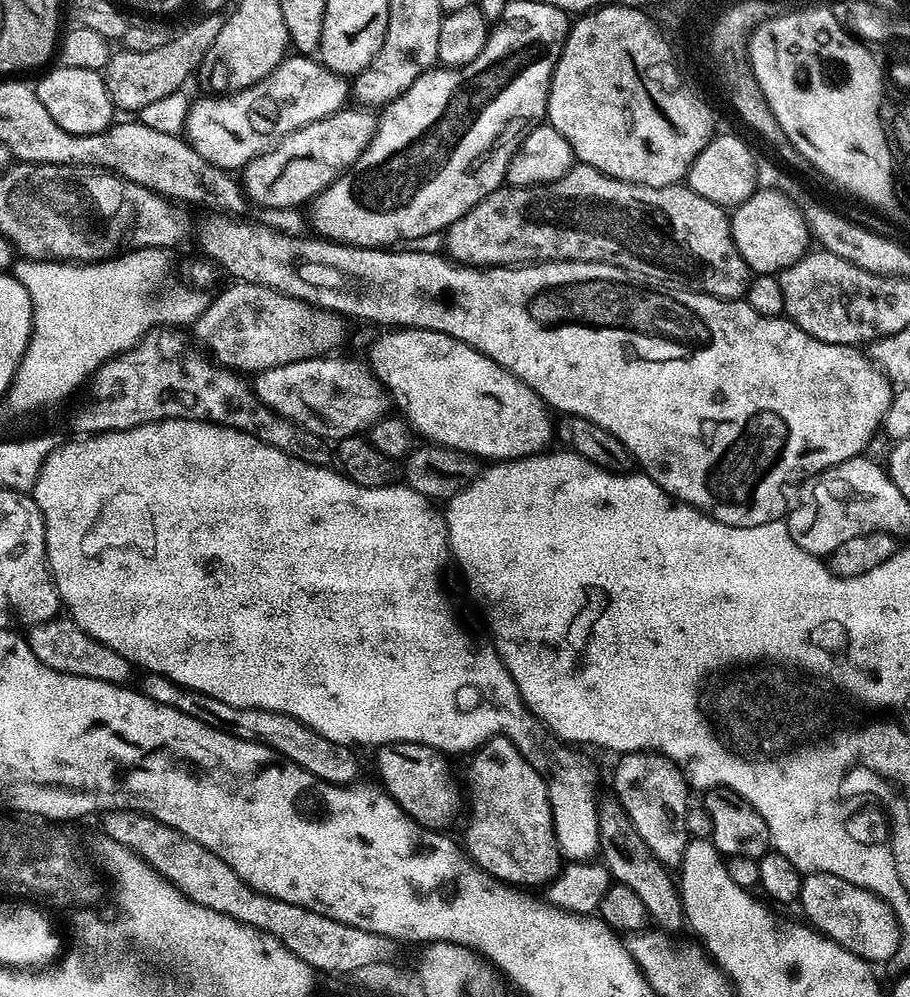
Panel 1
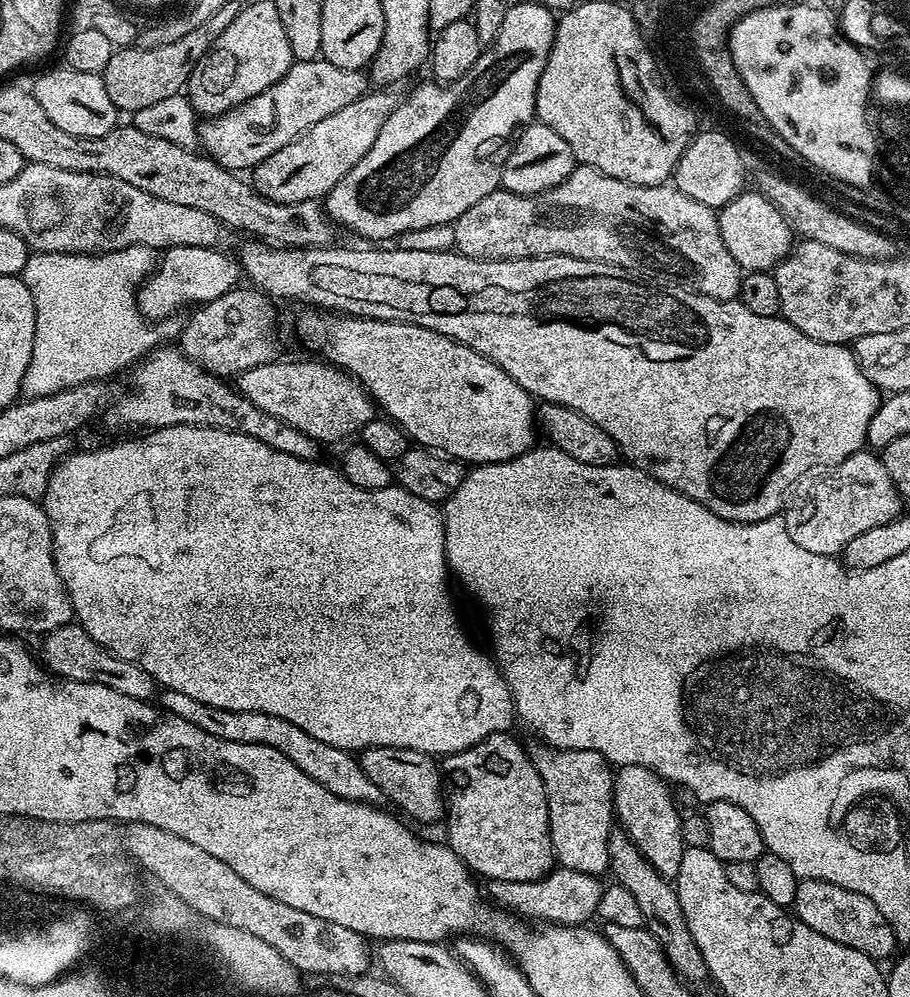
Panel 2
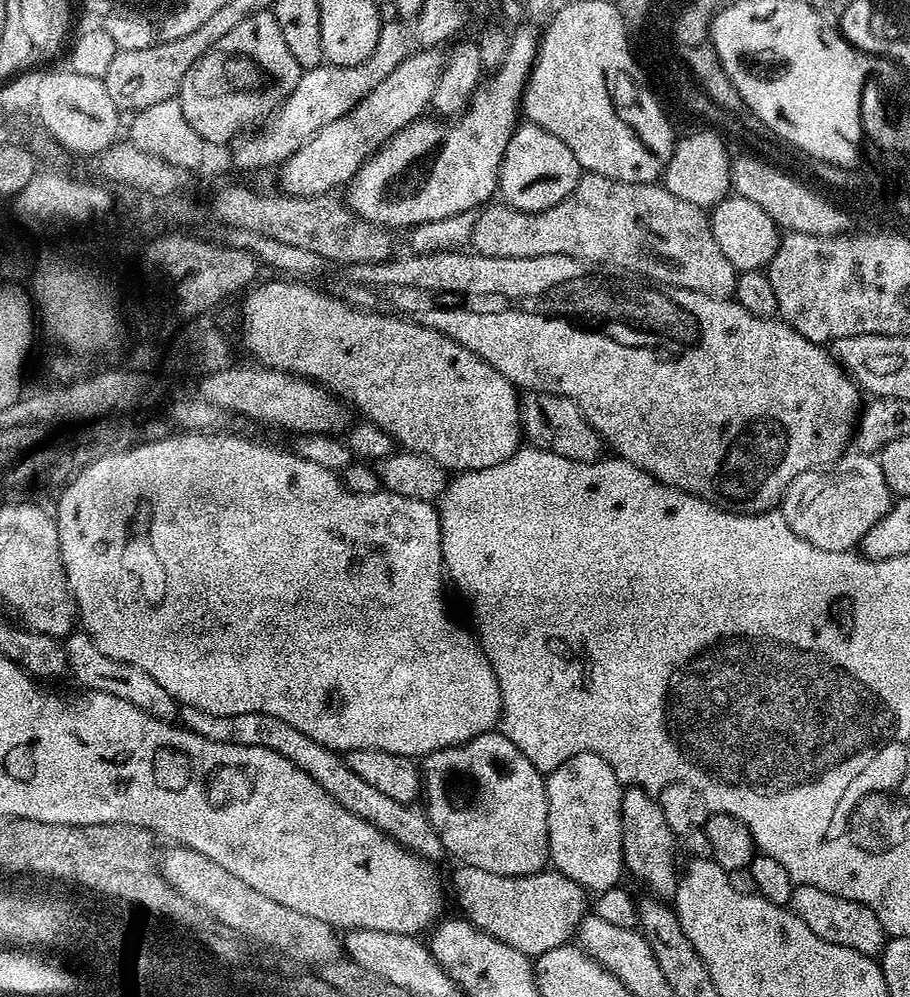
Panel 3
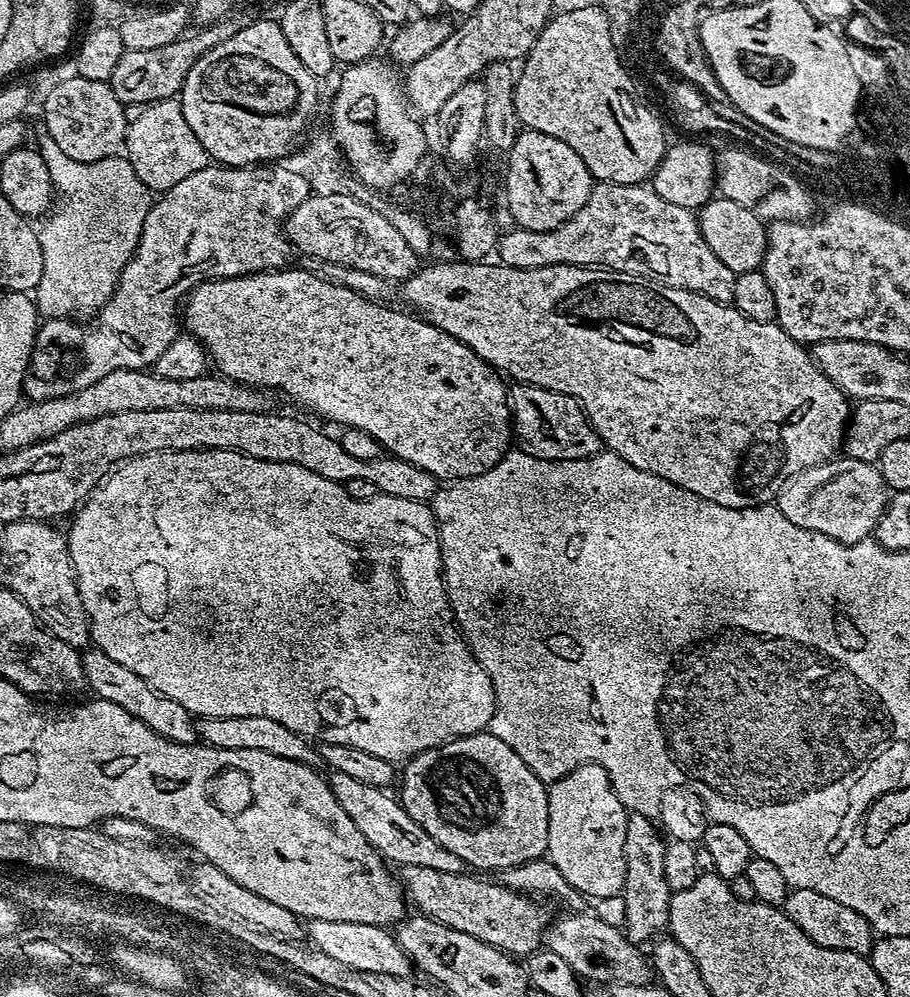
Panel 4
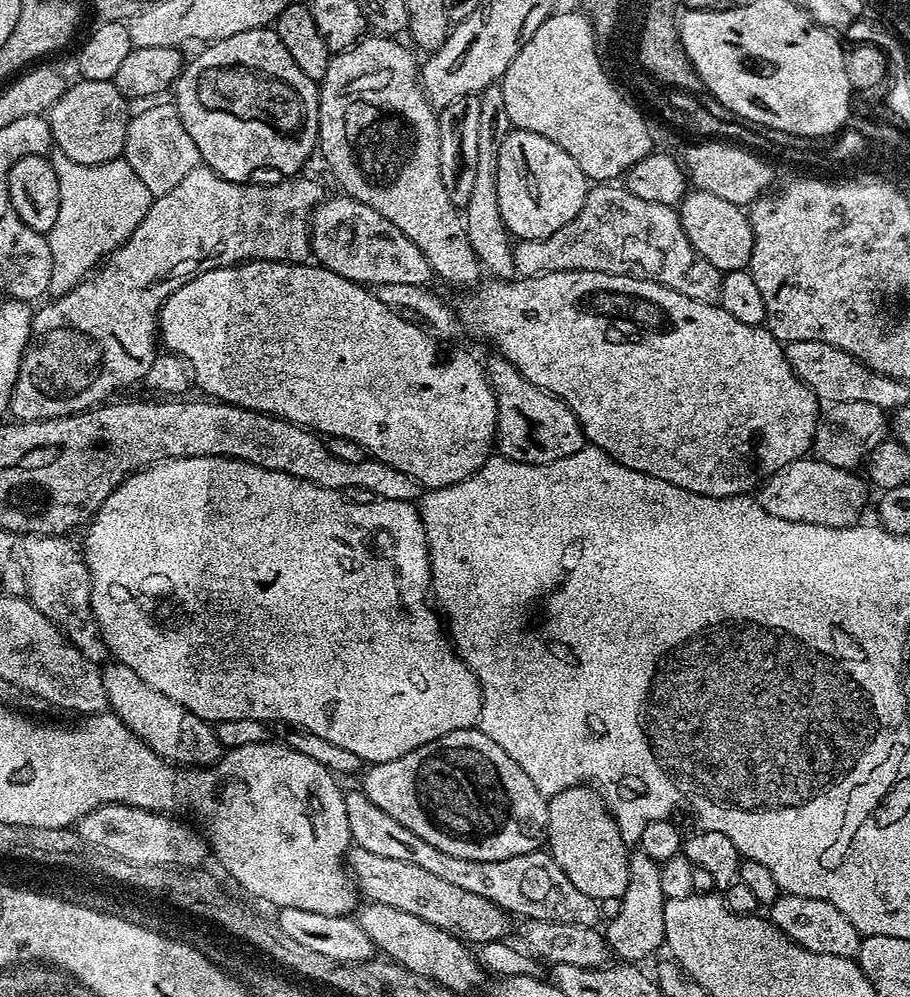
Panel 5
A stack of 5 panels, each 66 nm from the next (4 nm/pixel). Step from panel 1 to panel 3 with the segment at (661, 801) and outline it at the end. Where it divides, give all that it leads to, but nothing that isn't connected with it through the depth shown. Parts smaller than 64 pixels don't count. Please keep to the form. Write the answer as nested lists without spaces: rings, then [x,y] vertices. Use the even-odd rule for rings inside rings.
[[[627,787],[621,795],[620,821],[622,822],[622,842],[624,867],[642,882],[653,897],[668,900],[676,895],[679,884],[678,868],[674,864],[676,834],[668,827],[659,801],[643,788]]]

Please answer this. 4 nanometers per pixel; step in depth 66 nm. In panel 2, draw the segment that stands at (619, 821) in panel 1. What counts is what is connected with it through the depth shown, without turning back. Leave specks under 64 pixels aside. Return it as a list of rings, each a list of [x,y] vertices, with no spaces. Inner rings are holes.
[[[612,830],[608,835],[608,858],[610,861],[610,876],[615,883],[621,884],[634,894],[635,901],[641,911],[643,927],[662,946],[664,957],[680,977],[681,981],[696,980],[707,975],[702,954],[686,926],[686,918],[682,914],[682,906],[678,902],[673,881],[664,877],[641,854],[638,846],[623,830]]]

